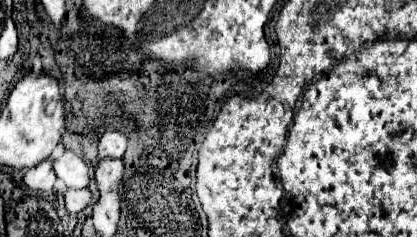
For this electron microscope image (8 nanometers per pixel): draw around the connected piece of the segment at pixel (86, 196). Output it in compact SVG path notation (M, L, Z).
M69 188L69 190L63 192L63 200L65 200L67 212L73 214L73 212L83 210L91 202L91 192L89 192L89 188L81 188L81 190Z

